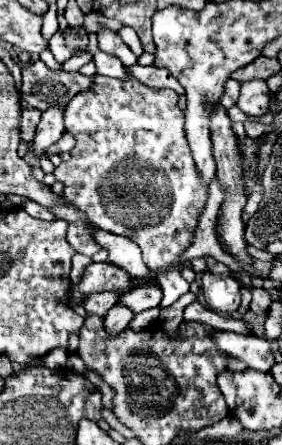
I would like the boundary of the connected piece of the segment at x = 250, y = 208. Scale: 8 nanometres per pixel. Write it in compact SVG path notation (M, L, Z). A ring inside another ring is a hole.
M254 192L254 194L248 196L248 202L246 202L246 206L244 206L244 214L242 214L242 220L244 220L244 222L248 222L250 216L258 210L260 200L262 200L262 194L256 194L256 192Z

